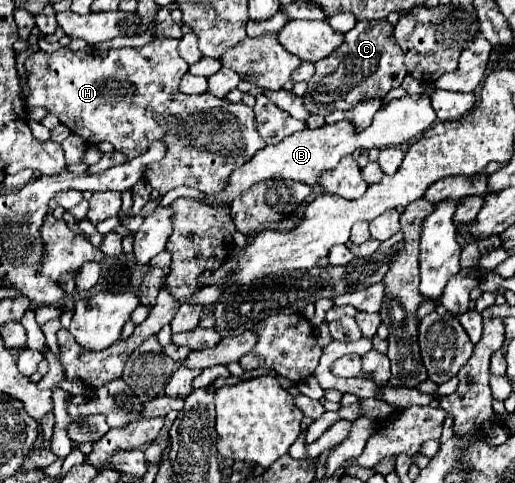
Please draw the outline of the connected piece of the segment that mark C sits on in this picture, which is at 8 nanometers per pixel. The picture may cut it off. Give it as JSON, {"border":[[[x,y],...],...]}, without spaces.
{"border":[[[358,21],[352,31],[344,35],[344,41],[334,53],[316,63],[316,73],[308,81],[308,91],[304,93],[304,107],[310,115],[330,115],[336,109],[348,111],[356,103],[366,99],[382,99],[390,89],[400,87],[406,75],[404,53],[398,47],[392,25],[382,21]]]}

